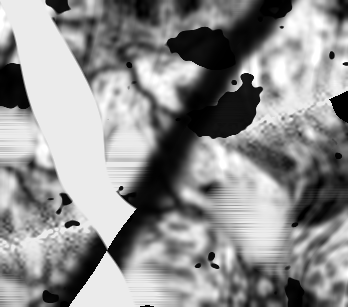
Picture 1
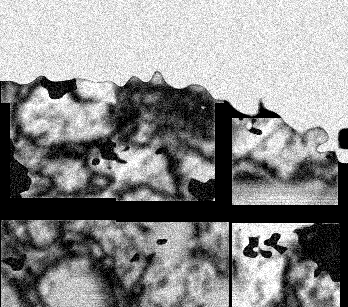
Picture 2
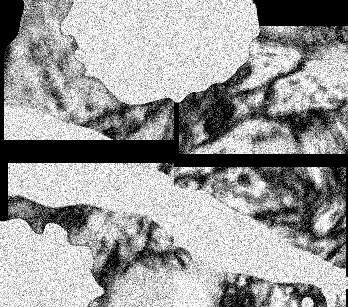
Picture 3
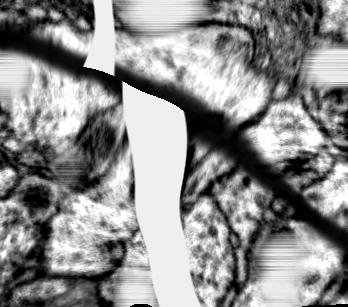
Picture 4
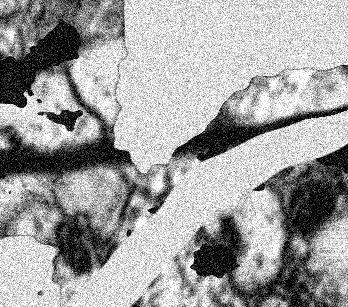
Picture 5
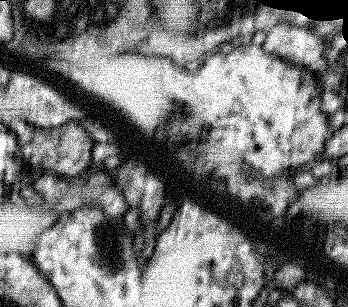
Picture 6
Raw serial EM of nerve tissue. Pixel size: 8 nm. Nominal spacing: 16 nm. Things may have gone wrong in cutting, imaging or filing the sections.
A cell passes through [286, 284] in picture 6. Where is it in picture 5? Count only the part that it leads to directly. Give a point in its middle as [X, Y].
[269, 306]

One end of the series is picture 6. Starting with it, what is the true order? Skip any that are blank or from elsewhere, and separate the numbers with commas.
6, 1, 5, 3, 2, 4

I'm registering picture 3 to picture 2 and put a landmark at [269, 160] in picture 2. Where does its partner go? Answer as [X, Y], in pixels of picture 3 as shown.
[85, 118]

